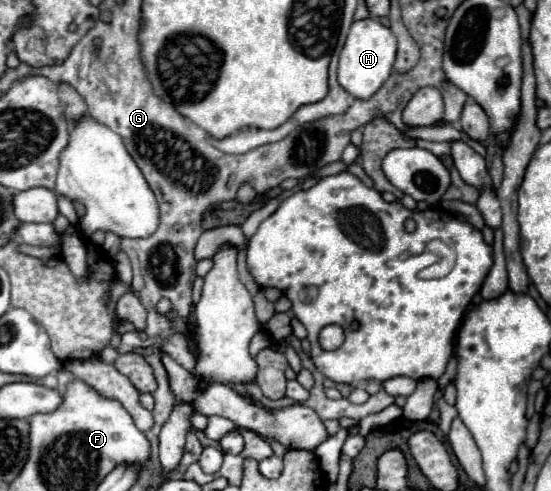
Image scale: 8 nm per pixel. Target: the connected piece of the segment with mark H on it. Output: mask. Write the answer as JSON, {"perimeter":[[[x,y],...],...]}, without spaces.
{"perimeter":[[[376,18],[358,20],[352,24],[346,44],[340,52],[338,82],[342,84],[342,88],[346,88],[346,92],[350,92],[350,96],[358,100],[368,100],[392,74],[394,58],[396,58],[396,36],[390,32],[390,28],[382,26]]]}

